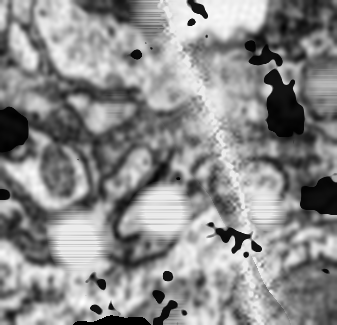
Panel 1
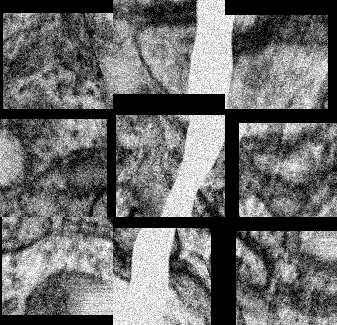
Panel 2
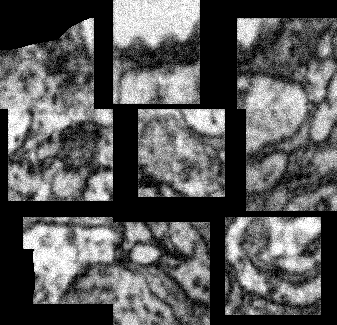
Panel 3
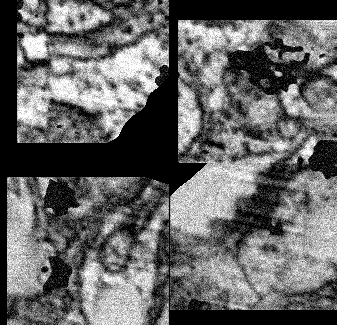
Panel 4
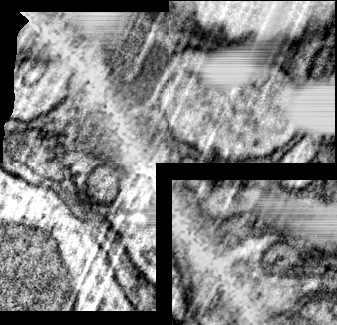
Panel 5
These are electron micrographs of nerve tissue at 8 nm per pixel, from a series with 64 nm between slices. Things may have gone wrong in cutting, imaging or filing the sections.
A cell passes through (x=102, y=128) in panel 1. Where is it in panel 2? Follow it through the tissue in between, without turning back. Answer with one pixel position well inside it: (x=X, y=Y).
(x=297, y=169)

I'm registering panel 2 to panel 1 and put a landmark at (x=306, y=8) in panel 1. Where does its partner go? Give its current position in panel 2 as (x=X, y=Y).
(x=58, y=41)

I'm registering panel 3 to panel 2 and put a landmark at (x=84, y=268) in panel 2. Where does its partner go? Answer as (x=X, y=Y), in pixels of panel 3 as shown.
(x=112, y=256)

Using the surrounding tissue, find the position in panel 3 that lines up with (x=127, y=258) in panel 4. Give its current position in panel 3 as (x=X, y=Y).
(x=296, y=225)

